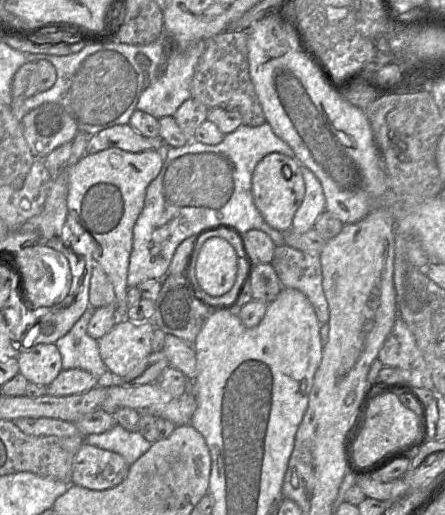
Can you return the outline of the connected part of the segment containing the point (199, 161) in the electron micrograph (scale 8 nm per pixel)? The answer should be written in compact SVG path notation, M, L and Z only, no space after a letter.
M265 122L264 124L256 127L241 125L234 132L225 135L224 140L217 145L207 145L200 143L198 141L192 140L188 144L182 147L165 147L164 150L164 163L159 175L149 184L146 191L146 198L144 208L139 215L133 230L133 248L130 255L130 263L127 277L128 287L138 286L142 282L148 279L164 279L169 272L169 266L175 254L177 247L188 237L196 237L196 235L204 228L209 226L214 226L218 224L230 224L237 227L243 233L246 233L249 230L257 229L265 232L274 242L274 244L282 245L284 244L284 233L277 231L270 227L262 215L256 208L253 195L252 195L252 176L253 172L257 166L257 164L268 154L273 152L284 154L297 162L301 162L297 160L296 153L294 150L282 139L280 139L272 130L272 127Z

